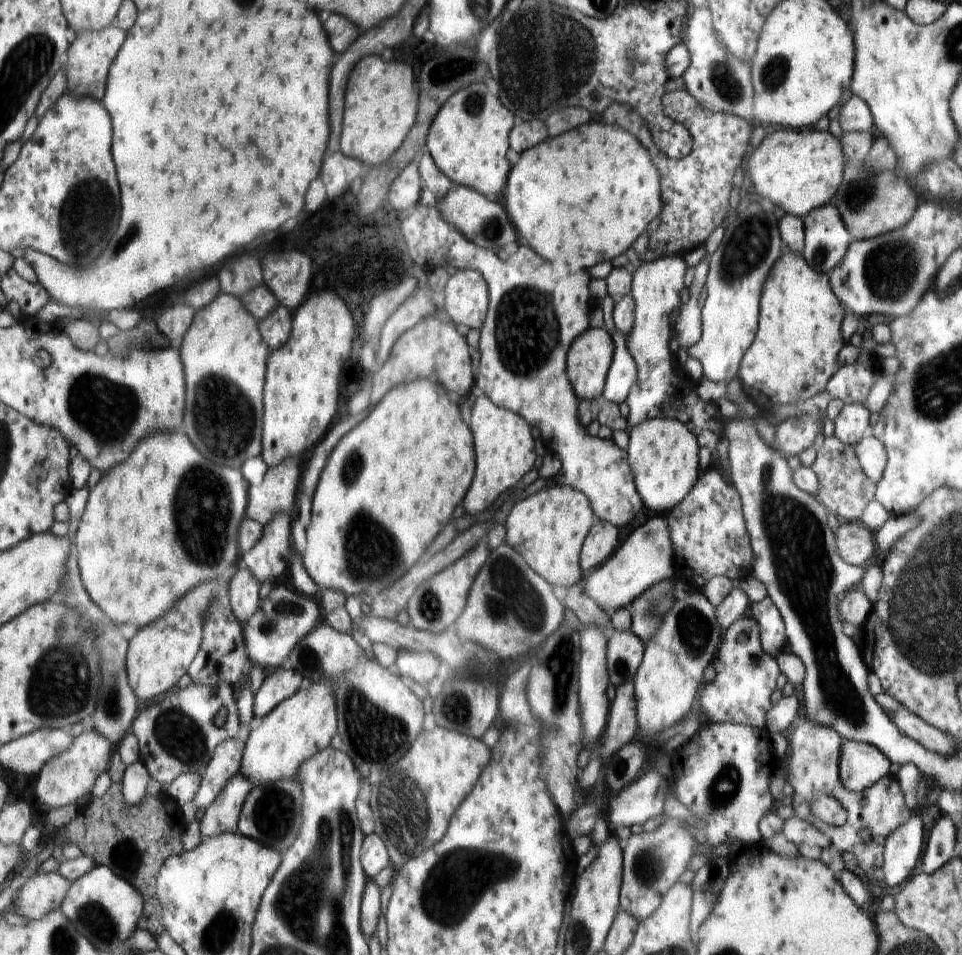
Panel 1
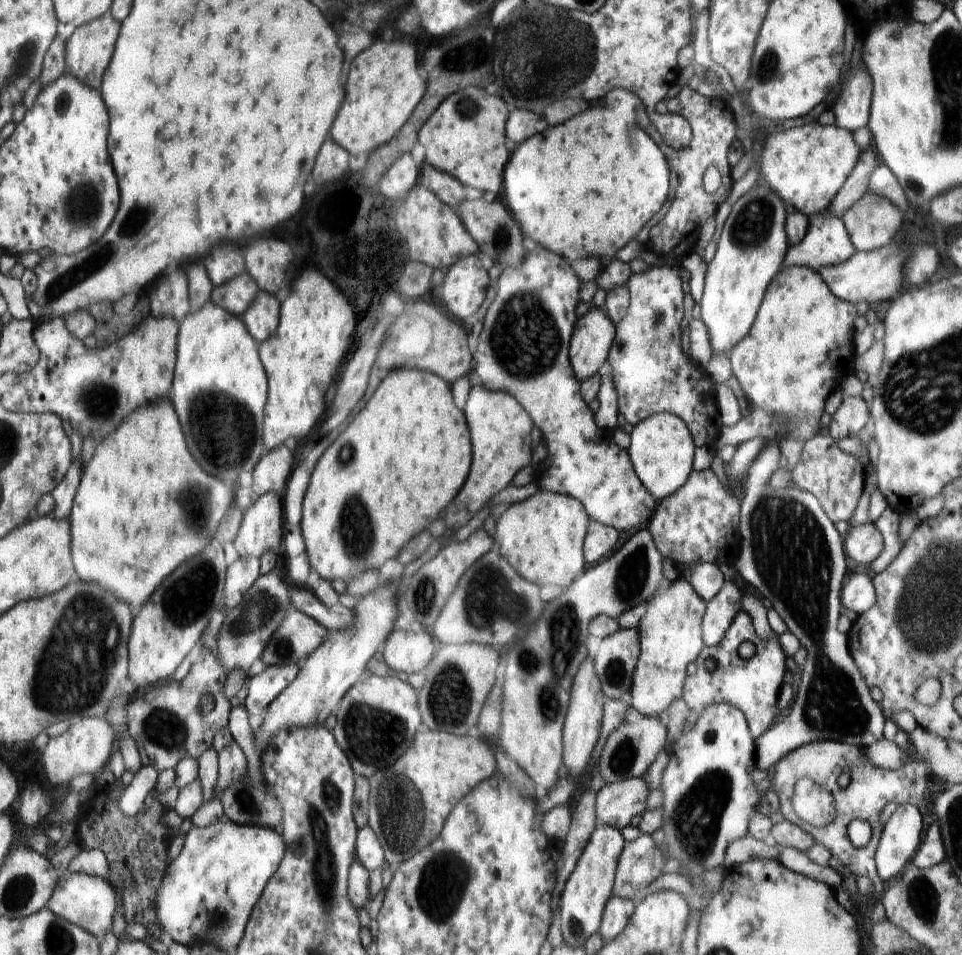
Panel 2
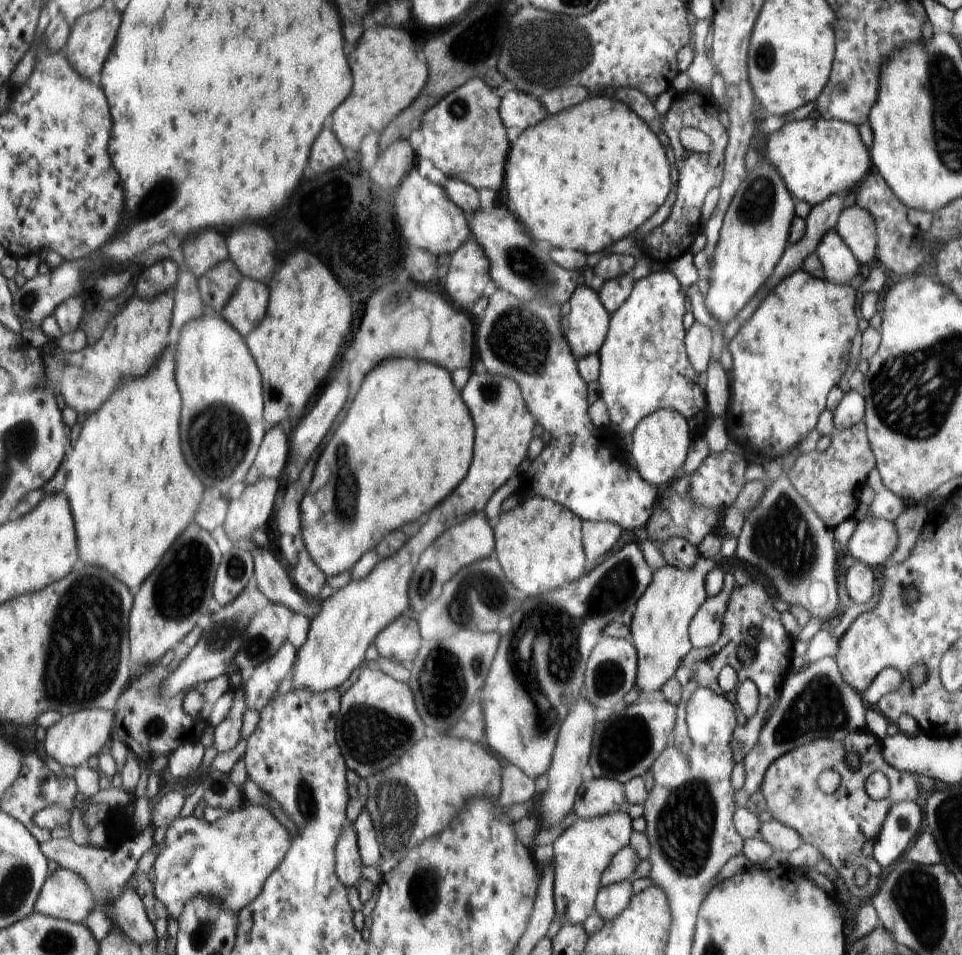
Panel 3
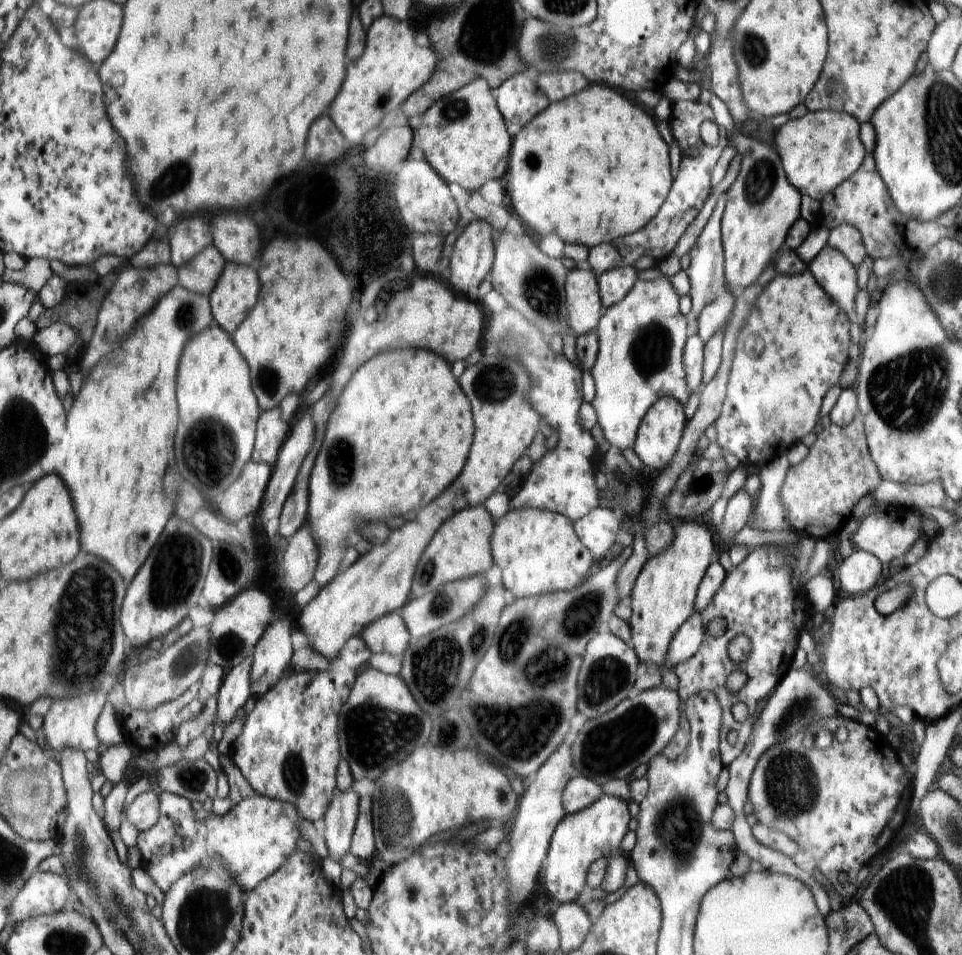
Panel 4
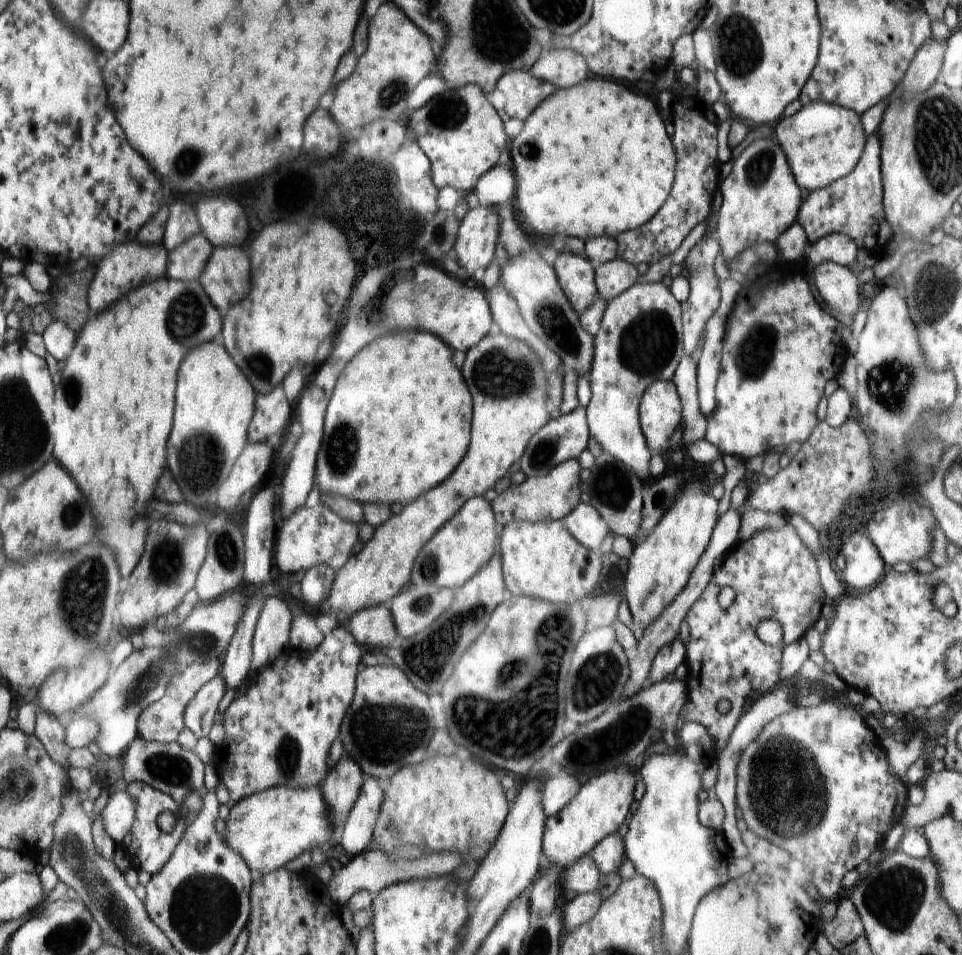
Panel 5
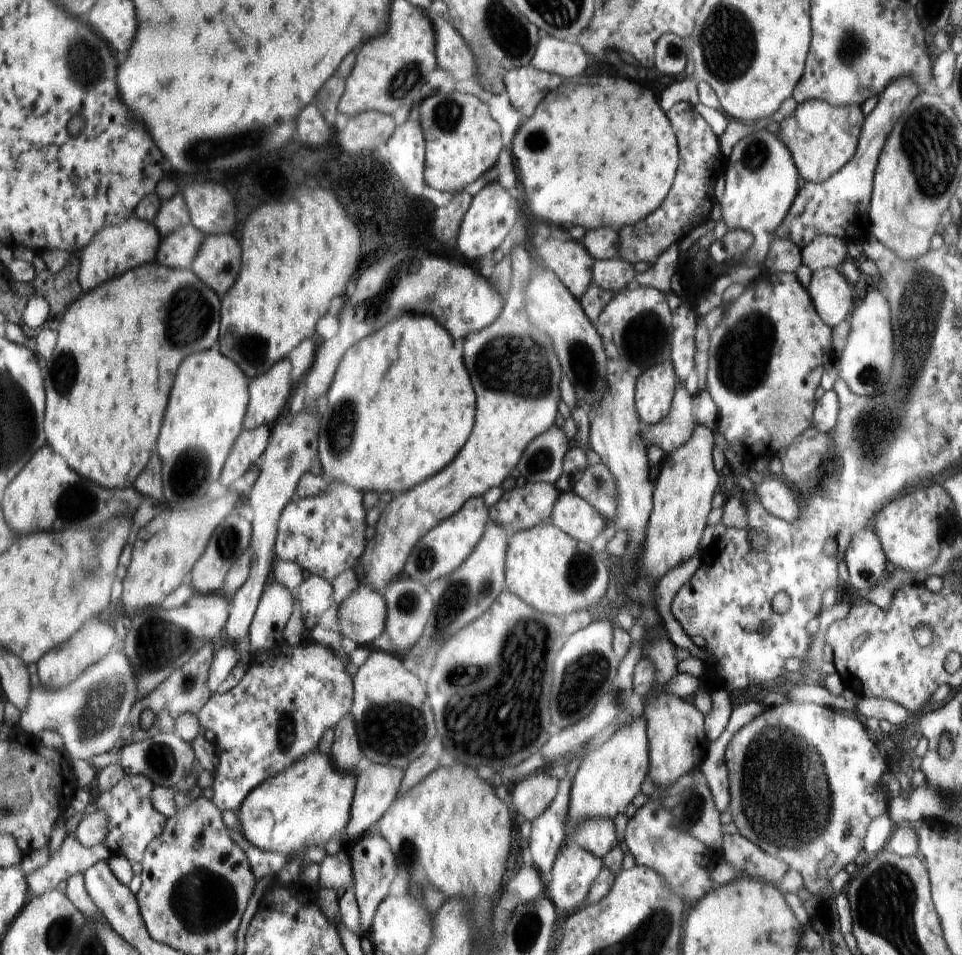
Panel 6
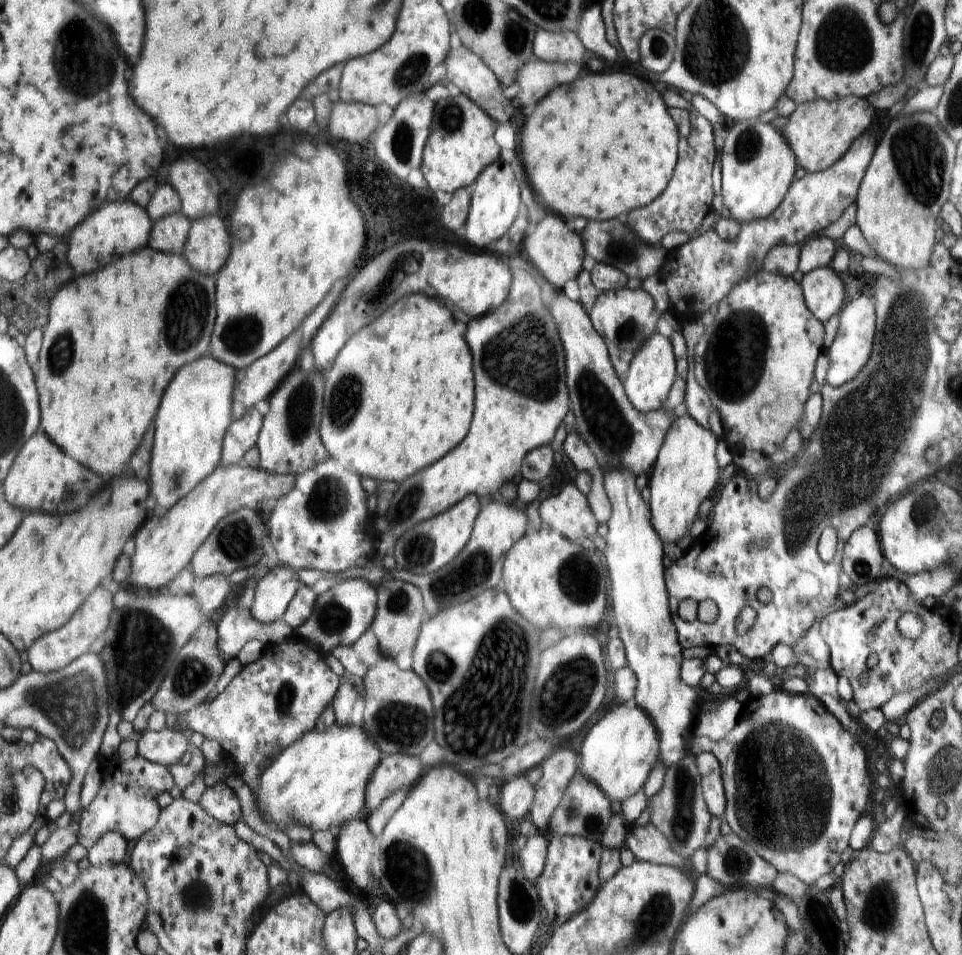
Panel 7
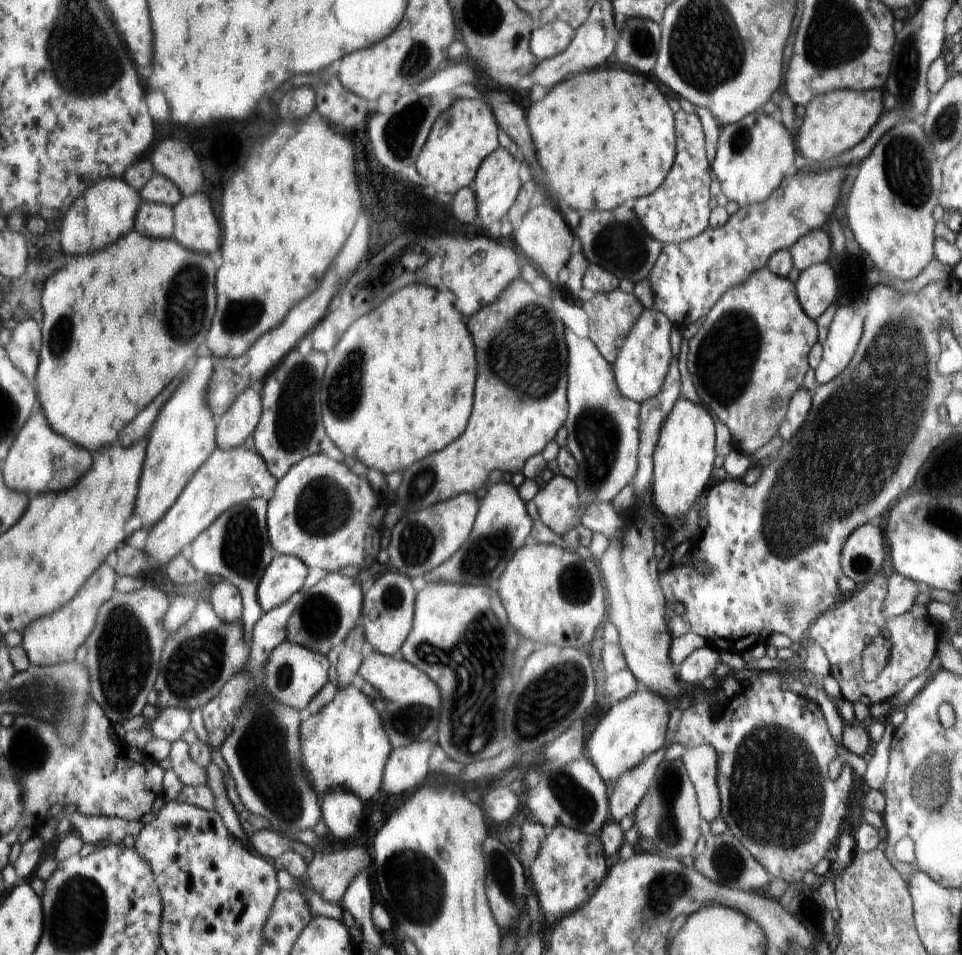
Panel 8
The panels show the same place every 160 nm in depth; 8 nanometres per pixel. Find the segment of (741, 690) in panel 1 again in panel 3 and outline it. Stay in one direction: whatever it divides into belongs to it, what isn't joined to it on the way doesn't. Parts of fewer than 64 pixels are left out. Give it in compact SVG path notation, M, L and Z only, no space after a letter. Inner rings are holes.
M753 580L746 586L736 587L727 602L727 609L723 616L723 627L718 640L707 650L698 650L694 647L683 659L677 668L676 680L681 686L681 700L677 705L677 717L673 736L671 738L670 751L677 754L685 753L690 746L690 738L685 721L685 708L690 695L700 687L711 688L714 692L721 692L718 685L718 673L724 666L732 663L738 673L739 684L745 680L752 680L756 684L759 694L759 703L756 713L752 717L746 717L736 701L737 687L724 696L734 705L737 718L737 727L734 729L731 749L736 763L742 762L744 757L754 748L762 727L778 702L779 692L783 686L786 674L790 672L790 663L793 659L793 643L795 640L784 628L783 622L773 606L772 601L764 588ZM750 627L760 628L764 634L763 640L756 640L750 635Z

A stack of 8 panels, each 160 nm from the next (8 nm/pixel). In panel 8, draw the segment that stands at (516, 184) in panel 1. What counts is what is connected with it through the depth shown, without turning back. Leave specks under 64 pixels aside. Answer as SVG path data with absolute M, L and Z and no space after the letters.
M610 68L576 74L570 82L556 84L542 101L534 102L526 110L525 117L535 147L536 173L549 188L551 202L558 200L579 212L612 210L626 200L652 194L662 185L674 164L676 134L672 110L658 86L642 74Z

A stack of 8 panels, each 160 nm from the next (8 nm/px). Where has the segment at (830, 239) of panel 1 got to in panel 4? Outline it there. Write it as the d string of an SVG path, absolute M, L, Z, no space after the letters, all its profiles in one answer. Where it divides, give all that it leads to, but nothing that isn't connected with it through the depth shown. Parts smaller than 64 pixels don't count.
M826 245L822 251L809 263L809 272L814 276L816 283L825 294L830 296L849 319L856 320L855 299L859 292L857 276L854 266L846 260L846 256L840 250L832 250Z

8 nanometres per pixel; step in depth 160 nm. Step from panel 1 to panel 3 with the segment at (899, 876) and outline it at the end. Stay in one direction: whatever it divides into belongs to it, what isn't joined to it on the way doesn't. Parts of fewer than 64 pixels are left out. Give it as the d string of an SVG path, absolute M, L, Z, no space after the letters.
M915 802L894 803L881 832L871 845L871 853L882 867L891 867L904 857L922 824L922 810Z

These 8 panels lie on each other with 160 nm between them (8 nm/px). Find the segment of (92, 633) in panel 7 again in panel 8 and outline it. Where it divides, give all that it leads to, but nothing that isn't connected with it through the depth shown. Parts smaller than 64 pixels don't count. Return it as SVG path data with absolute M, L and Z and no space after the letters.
M106 562L106 565L99 568L81 587L77 597L69 605L54 614L46 614L37 621L30 622L28 629L22 634L21 644L30 664L60 665L75 661L76 650L79 646L85 645L86 638L93 633L98 610L115 594L114 580L116 580L114 569Z

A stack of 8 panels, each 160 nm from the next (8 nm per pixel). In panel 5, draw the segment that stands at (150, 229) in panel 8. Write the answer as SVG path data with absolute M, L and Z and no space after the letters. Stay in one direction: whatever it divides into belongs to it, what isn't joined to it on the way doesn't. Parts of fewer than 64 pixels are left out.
M200 232L187 238L169 255L166 276L177 281L198 281L213 252L211 242Z

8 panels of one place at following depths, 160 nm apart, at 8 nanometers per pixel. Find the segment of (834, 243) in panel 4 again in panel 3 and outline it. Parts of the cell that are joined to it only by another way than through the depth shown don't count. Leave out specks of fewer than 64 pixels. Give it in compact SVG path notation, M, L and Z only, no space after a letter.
M861 206L844 208L834 230L864 269L877 263L877 230L872 213Z

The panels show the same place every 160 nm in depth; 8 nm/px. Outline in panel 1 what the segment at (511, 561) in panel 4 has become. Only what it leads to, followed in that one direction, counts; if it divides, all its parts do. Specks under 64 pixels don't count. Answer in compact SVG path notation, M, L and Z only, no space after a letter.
M559 483L550 488L543 487L511 508L504 522L505 542L553 587L568 588L580 578L578 552L595 516L591 500L582 491Z

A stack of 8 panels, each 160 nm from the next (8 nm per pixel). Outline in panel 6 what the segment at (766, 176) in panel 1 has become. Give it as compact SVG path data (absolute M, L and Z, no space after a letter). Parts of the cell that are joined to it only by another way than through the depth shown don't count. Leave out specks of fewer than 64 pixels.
M812 99L795 108L792 116L779 123L778 137L792 155L799 176L819 183L829 179L854 156L865 114L858 105L832 106L826 101Z

